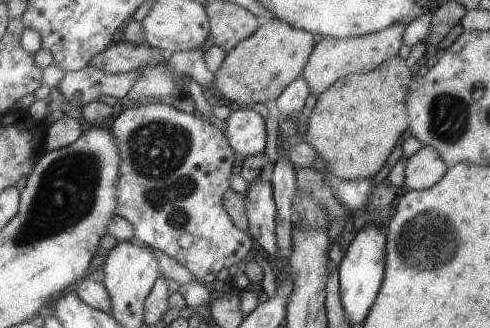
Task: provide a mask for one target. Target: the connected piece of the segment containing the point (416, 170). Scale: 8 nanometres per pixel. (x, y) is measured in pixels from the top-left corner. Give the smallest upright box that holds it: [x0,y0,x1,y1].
[405,145,450,189]

